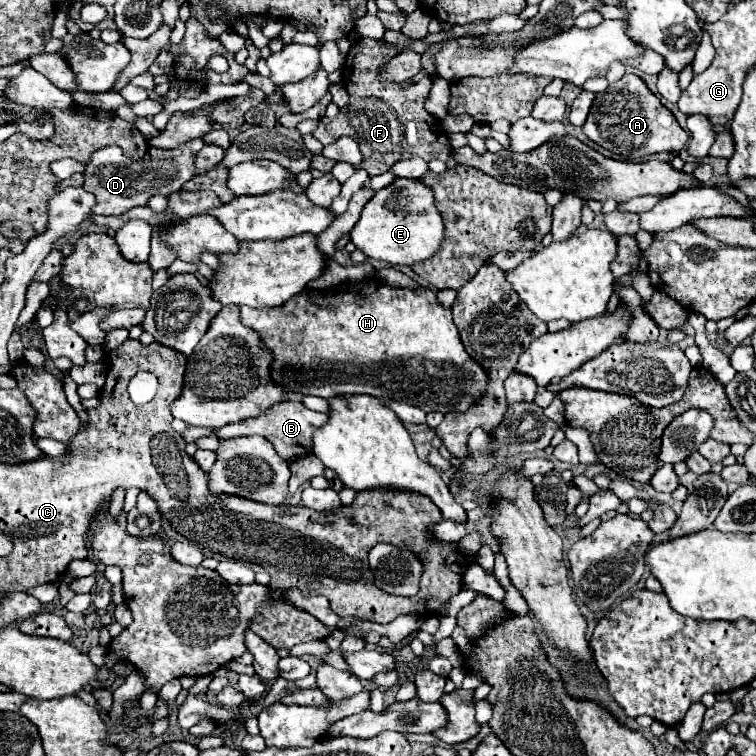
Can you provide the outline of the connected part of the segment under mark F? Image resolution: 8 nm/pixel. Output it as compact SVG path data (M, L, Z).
M360 38L358 44L352 44L342 72L342 82L350 100L344 108L340 108L338 116L320 118L318 128L312 134L322 144L332 144L340 136L354 136L362 152L362 162L356 168L364 168L368 176L384 174L396 162L414 156L424 158L426 162L432 158L446 162L452 154L452 146L442 130L442 122L424 110L424 100L430 92L432 80L424 78L406 90L394 82L378 80L380 70L400 52L399 48L388 44L384 38Z

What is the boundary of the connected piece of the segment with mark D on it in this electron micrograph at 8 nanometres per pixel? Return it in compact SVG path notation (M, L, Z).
M196 138L190 144L182 144L182 148L174 148L170 152L150 148L146 158L132 160L122 154L118 146L106 146L94 152L92 160L86 164L84 170L84 190L96 196L96 204L92 208L94 214L104 216L120 216L134 206L146 206L152 192L156 194L172 194L182 188L194 176L194 152L192 148L202 148L204 140Z

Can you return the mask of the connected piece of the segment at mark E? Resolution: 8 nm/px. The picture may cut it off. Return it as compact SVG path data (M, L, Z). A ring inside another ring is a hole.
M396 178L390 186L378 190L374 198L364 206L360 220L350 232L352 242L368 258L390 264L412 264L428 260L438 252L444 236L442 218L434 208L434 196L420 180Z

